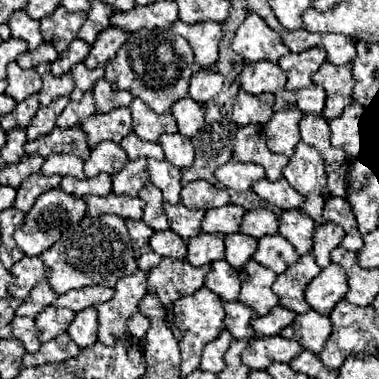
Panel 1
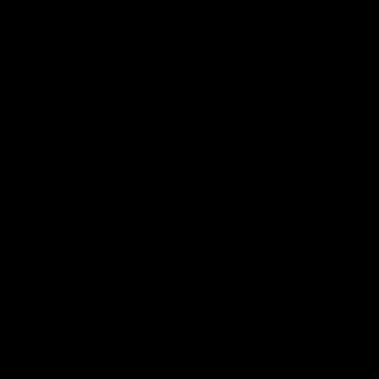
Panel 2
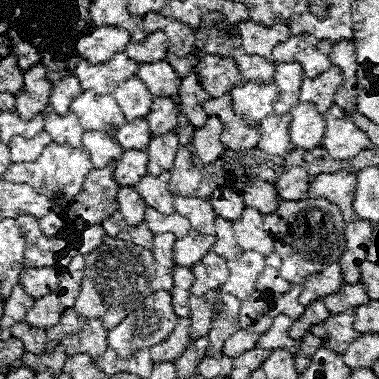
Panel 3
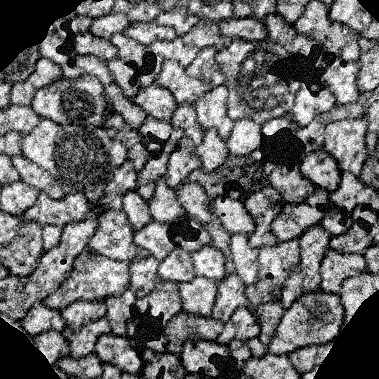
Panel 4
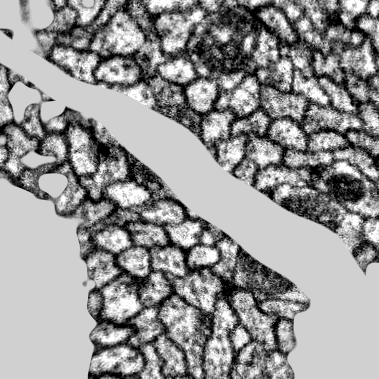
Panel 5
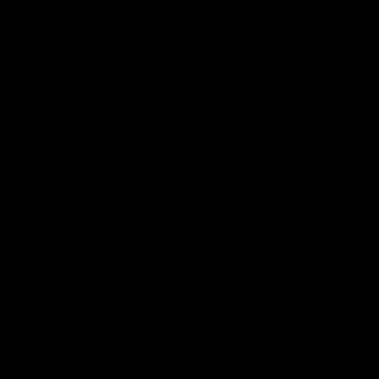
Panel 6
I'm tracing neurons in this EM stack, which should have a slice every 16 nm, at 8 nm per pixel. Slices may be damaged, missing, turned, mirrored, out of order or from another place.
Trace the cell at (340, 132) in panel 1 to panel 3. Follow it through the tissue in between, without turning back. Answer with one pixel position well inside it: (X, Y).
(260, 40)

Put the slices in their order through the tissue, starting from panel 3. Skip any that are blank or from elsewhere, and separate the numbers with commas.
3, 1, 5, 4

